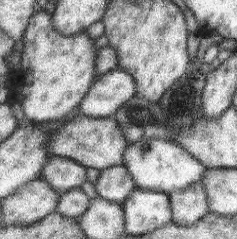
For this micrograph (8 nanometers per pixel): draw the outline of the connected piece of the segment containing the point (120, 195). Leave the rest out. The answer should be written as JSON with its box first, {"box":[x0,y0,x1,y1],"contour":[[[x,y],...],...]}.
{"box":[95,165,140,203],"contour":[[[126,165],[104,169],[101,181],[97,181],[95,185],[102,197],[118,203],[127,202],[136,189],[140,188],[139,182]]]}

